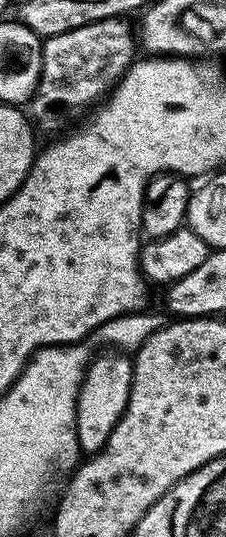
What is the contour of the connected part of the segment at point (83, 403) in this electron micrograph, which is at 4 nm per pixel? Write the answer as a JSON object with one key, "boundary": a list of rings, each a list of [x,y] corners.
{"boundary":[[[113,352],[117,353],[105,353],[102,357],[94,356],[90,360],[81,384],[81,393],[77,397],[75,441],[76,444],[81,444],[85,455],[95,454],[105,446],[111,431],[115,431],[129,402],[129,392],[133,382],[133,363],[128,356],[124,357],[126,356],[124,352]]]}

